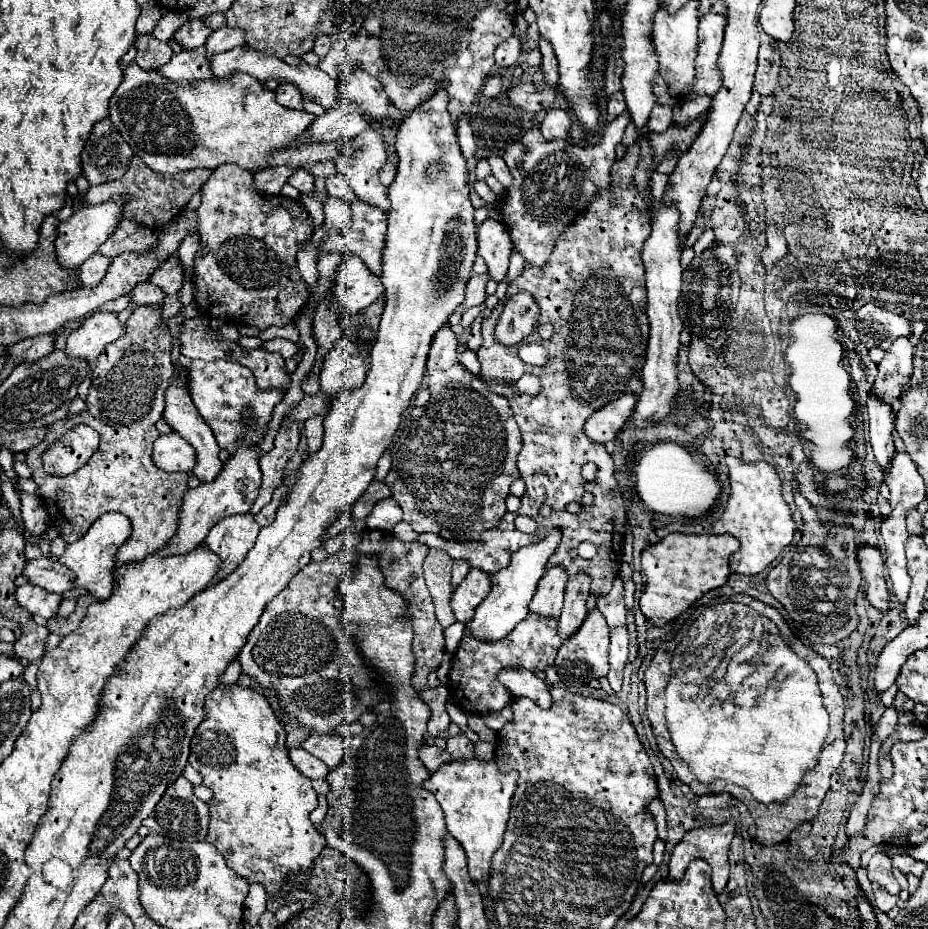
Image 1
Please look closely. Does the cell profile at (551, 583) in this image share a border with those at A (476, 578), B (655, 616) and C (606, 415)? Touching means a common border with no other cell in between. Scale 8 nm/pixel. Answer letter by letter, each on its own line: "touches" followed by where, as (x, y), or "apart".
A: apart
B: apart
C: apart

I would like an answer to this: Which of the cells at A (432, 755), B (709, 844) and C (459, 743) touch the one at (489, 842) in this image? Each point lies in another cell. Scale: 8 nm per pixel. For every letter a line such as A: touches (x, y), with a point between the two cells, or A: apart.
A: touches (440, 767)
B: apart
C: touches (463, 760)

